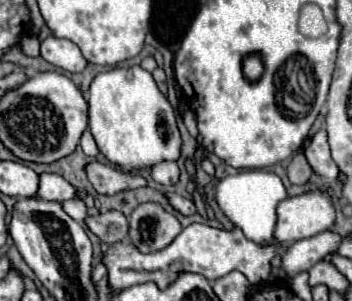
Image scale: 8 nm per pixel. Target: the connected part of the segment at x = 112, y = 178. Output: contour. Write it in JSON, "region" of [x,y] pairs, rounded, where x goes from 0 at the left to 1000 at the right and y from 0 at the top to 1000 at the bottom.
{"region":[[[276,538],[247,551],[247,585],[281,645],[332,645],[361,625],[418,618],[418,598],[401,578],[349,578]]]}

